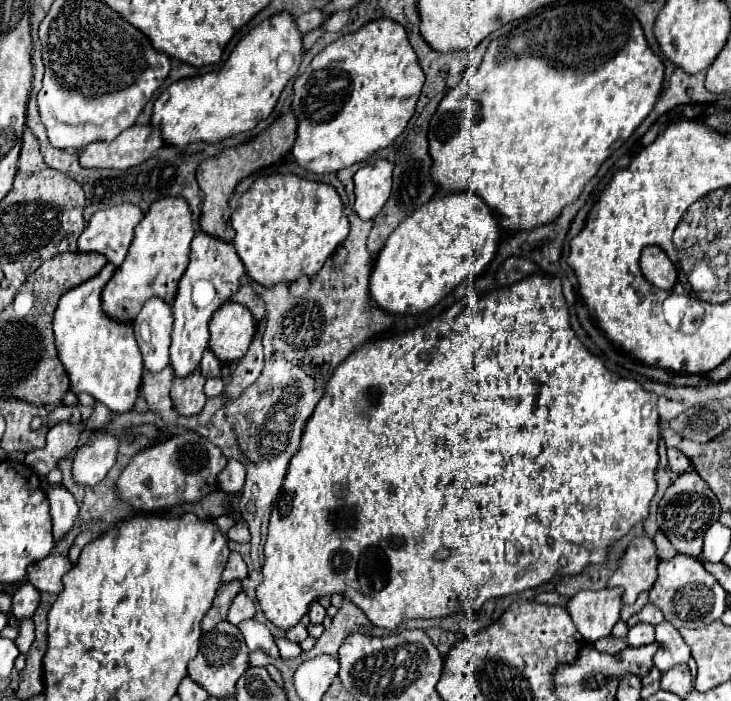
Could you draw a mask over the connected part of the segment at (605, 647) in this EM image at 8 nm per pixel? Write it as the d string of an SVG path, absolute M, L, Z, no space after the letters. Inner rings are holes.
M607 635L603 639L599 639L595 643L595 649L597 651L603 651L603 653L615 653L615 651L621 651L625 647L625 641L623 639L615 639L613 635Z

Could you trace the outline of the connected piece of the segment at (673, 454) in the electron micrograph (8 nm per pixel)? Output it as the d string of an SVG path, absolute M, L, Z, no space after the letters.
M667 449L667 457L669 457L671 471L675 471L675 473L685 473L685 471L689 469L689 465L691 465L689 457L683 455L683 453L677 451L677 449Z

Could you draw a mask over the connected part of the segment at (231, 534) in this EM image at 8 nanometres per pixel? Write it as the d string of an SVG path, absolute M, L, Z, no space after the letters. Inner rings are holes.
M237 519L235 525L227 531L227 537L237 541L237 543L245 543L249 541L249 529L247 529L247 523L243 523L243 519Z

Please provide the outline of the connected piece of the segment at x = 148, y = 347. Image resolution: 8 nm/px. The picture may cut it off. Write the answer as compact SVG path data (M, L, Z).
M149 299L137 319L133 321L135 337L139 339L139 349L143 351L145 369L159 373L169 365L169 345L171 345L173 313L169 303L163 299Z

